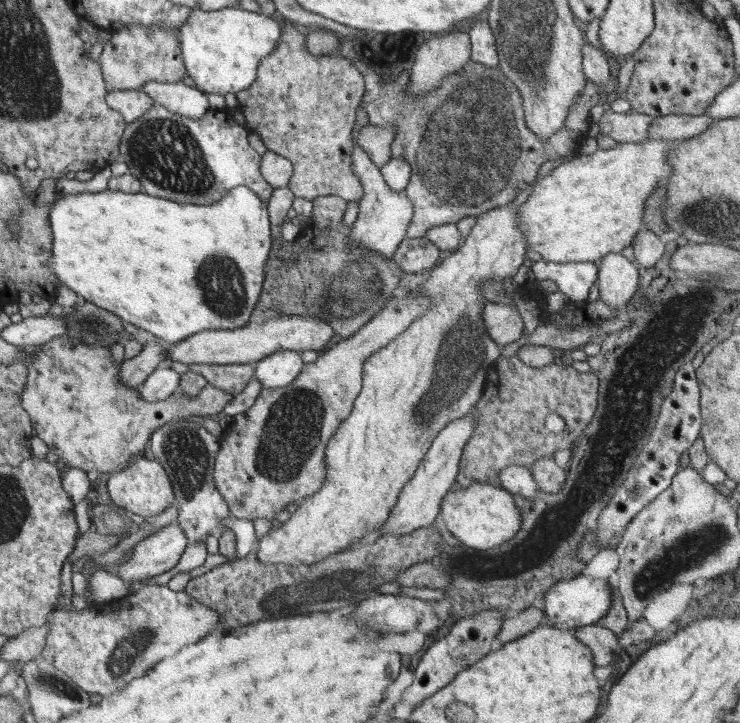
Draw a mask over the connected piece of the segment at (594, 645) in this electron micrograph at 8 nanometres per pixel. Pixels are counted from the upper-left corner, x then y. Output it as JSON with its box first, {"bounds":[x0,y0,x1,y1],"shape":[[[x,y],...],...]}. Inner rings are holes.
{"bounds":[573,624,623,666],"shape":[[[600,624],[586,625],[573,629],[578,640],[581,640],[592,652],[598,666],[608,666],[621,656],[623,647],[618,643],[620,634]]]}

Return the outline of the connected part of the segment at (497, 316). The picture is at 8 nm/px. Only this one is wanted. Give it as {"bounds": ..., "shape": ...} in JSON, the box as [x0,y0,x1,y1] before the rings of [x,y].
{"bounds":[484,303,526,348],"shape":[[[493,303],[484,308],[488,334],[500,348],[512,344],[526,336],[526,320],[522,320],[522,312],[514,308],[514,304]]]}

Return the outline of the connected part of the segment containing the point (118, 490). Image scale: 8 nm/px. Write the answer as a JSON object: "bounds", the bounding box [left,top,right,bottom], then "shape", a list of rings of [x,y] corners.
{"bounds":[106,455,176,518],"shape":[[[148,455],[139,456],[132,463],[111,474],[106,492],[110,494],[114,507],[122,507],[131,514],[139,514],[145,518],[164,512],[172,504],[172,500],[176,499],[173,481],[165,466]]]}

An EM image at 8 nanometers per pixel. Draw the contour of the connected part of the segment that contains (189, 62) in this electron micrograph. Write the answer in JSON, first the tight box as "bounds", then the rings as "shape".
{"bounds":[179,6,282,95],"shape":[[[238,6],[210,11],[193,9],[179,32],[187,75],[202,92],[225,95],[237,94],[256,82],[261,61],[280,43],[282,27],[268,15],[248,12]]]}

